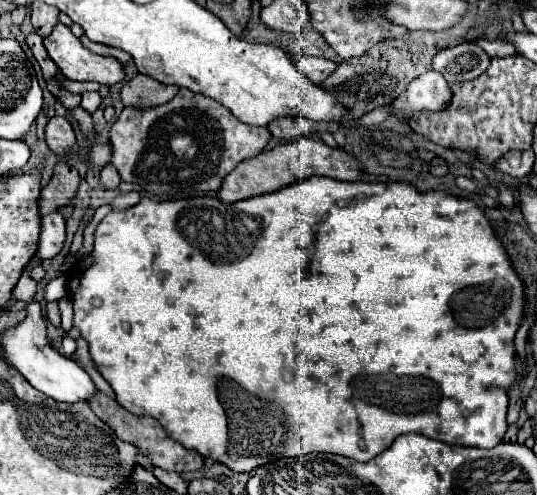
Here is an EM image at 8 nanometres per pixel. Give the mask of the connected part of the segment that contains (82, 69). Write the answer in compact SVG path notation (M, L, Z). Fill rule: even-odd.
M57 22L53 32L43 40L47 54L69 80L93 80L113 86L123 80L123 66L115 58L105 58L83 48L69 26Z

